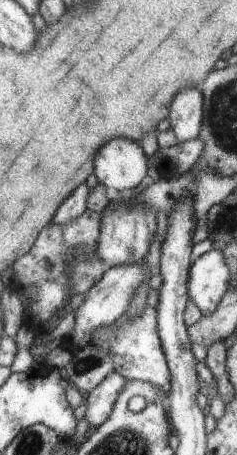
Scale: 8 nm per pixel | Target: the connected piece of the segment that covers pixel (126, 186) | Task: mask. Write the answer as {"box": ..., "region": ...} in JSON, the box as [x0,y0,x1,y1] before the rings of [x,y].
{"box":[93,139,148,191],"region":[[[111,139],[97,151],[93,167],[99,184],[131,191],[148,175],[148,157],[132,139]]]}

